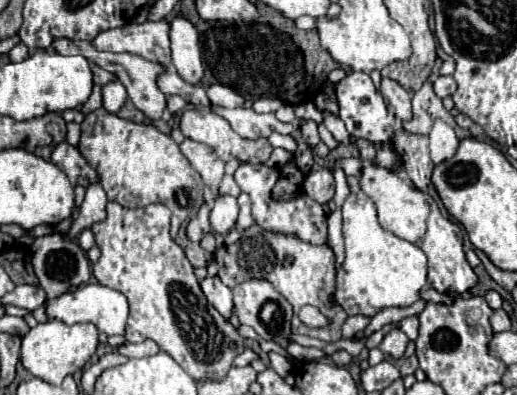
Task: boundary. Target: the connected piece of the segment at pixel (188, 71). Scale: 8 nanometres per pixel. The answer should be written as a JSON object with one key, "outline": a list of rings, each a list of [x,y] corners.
{"outline":[[[178,17],[170,23],[170,41],[172,41],[172,63],[178,75],[192,85],[200,85],[204,77],[204,65],[198,30],[194,29],[194,25],[188,19]]]}

